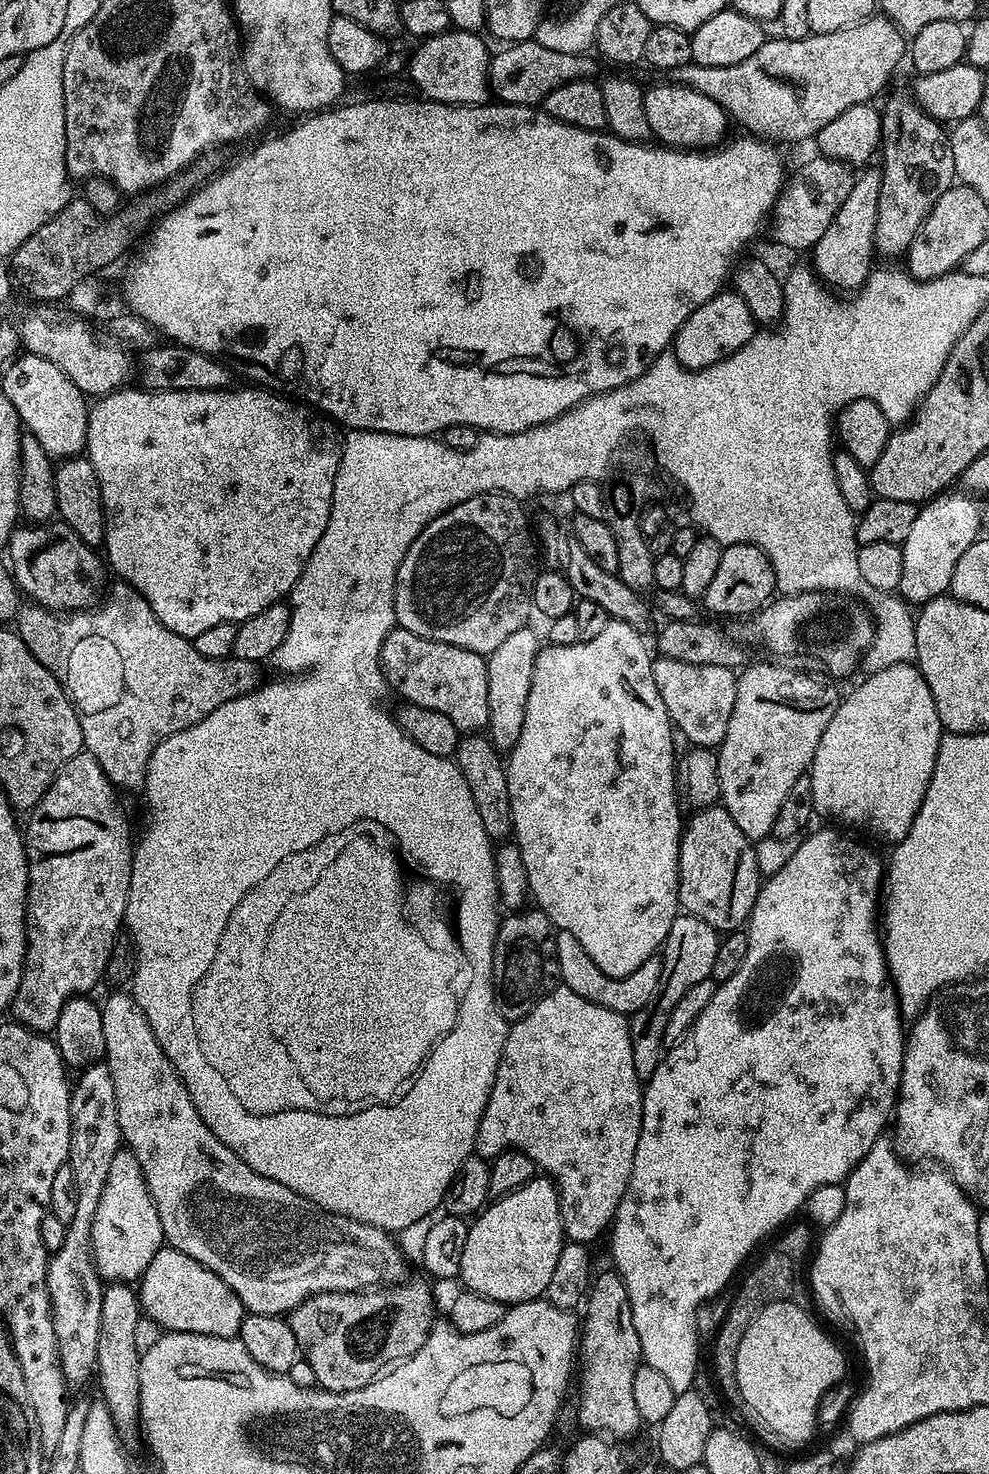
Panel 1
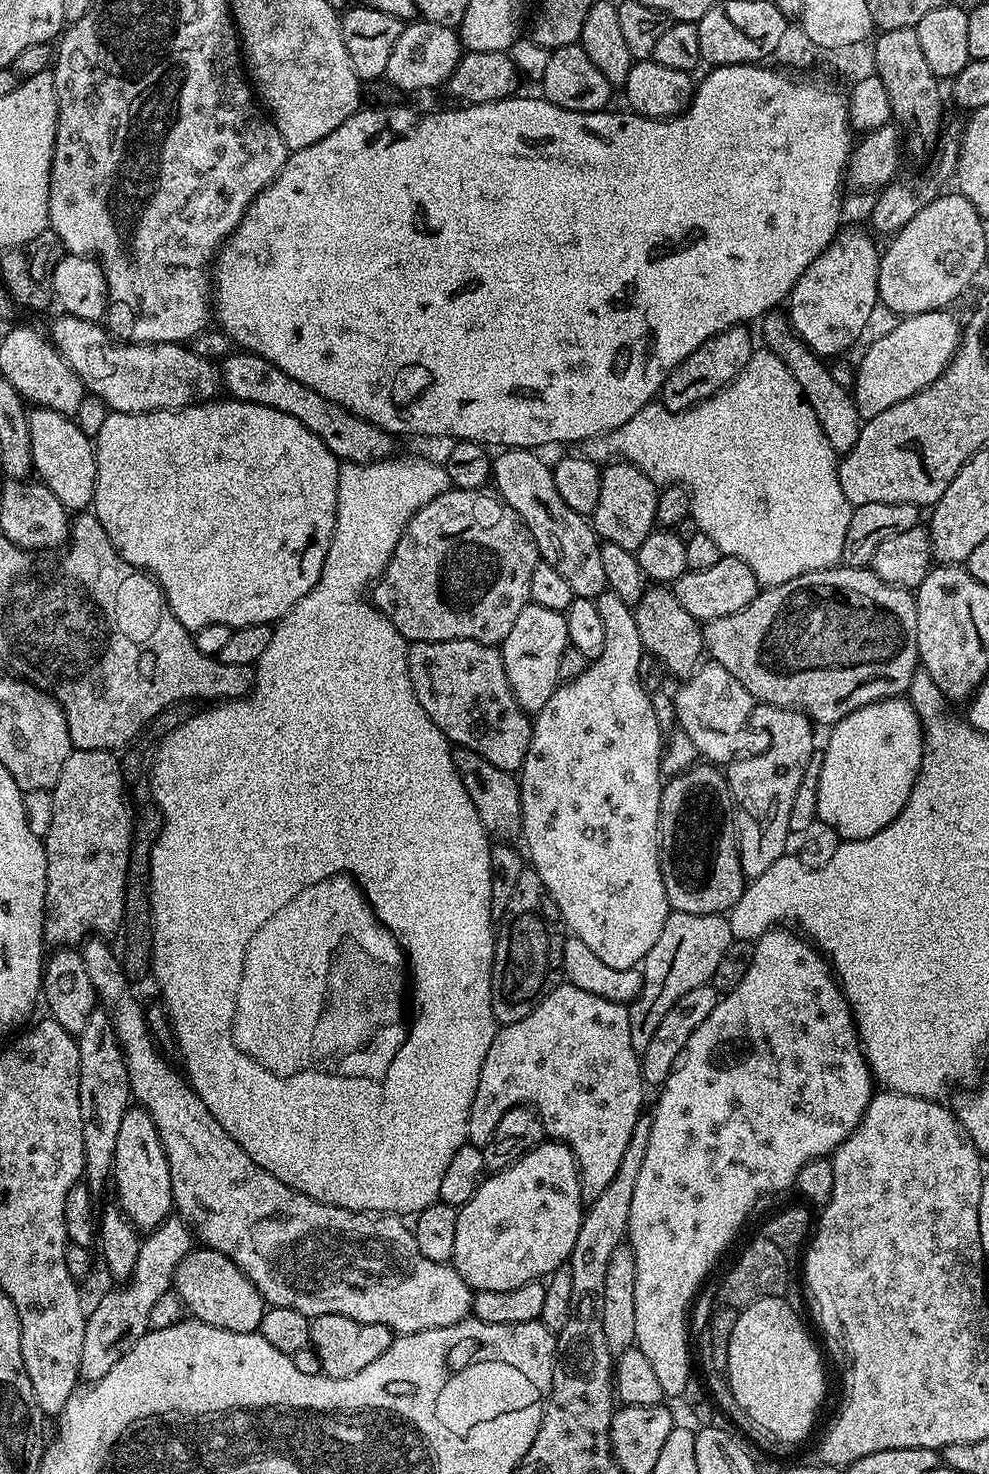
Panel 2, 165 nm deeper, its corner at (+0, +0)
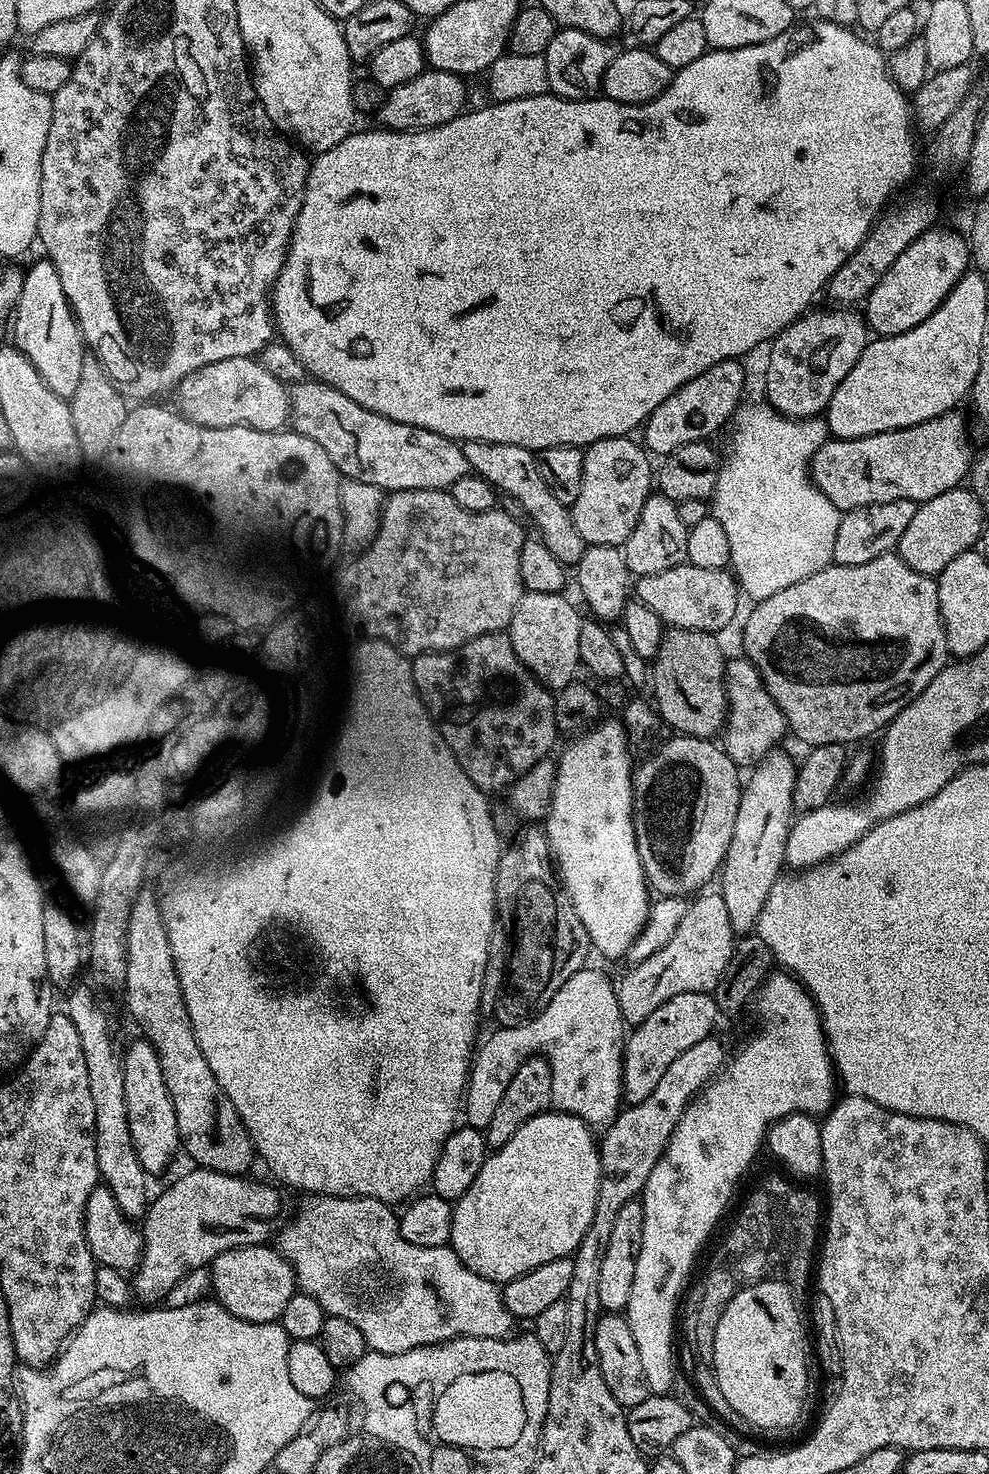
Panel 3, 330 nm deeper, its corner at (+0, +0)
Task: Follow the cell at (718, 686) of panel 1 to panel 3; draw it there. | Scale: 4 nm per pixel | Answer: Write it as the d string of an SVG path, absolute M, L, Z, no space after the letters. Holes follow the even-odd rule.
M746 658L739 659L729 659L726 664L728 715L722 744L728 757L737 766L755 766L779 745L776 743L786 736L788 724L784 720L782 710L778 710L774 698L770 698L758 670Z

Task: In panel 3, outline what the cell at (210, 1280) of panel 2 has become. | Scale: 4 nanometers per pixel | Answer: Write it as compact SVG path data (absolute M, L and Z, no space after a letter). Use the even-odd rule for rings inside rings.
M267 1243L247 1244L241 1248L226 1250L222 1254L218 1254L218 1258L214 1258L211 1262L211 1295L216 1303L226 1310L230 1310L230 1314L234 1314L234 1318L242 1318L246 1322L254 1322L255 1324L271 1324L279 1321L282 1310L286 1310L286 1302L290 1302L290 1298L298 1291L292 1264L275 1247L268 1247Z

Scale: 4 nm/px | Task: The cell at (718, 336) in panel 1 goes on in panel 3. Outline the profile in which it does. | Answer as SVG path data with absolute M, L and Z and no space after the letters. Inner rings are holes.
M723 360L718 362L718 366L710 366L710 370L702 370L698 378L690 378L690 382L674 390L674 394L670 394L670 398L666 398L662 406L658 406L648 415L642 428L643 447L653 457L663 458L678 450L678 446L712 438L708 436L714 435L727 420L729 423L745 399L742 365L740 360Z

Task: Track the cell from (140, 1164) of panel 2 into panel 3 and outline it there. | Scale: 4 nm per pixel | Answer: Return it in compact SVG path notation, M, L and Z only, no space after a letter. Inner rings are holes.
M137 1038L128 1049L123 1049L122 1059L126 1082L126 1119L130 1121L130 1138L134 1138L134 1154L138 1154L138 1162L142 1162L145 1172L164 1172L168 1168L168 1163L175 1158L176 1152L181 1151L181 1146L178 1118L174 1118L174 1102L170 1102L166 1082L162 1079L162 1065L158 1063L158 1054L148 1040Z

